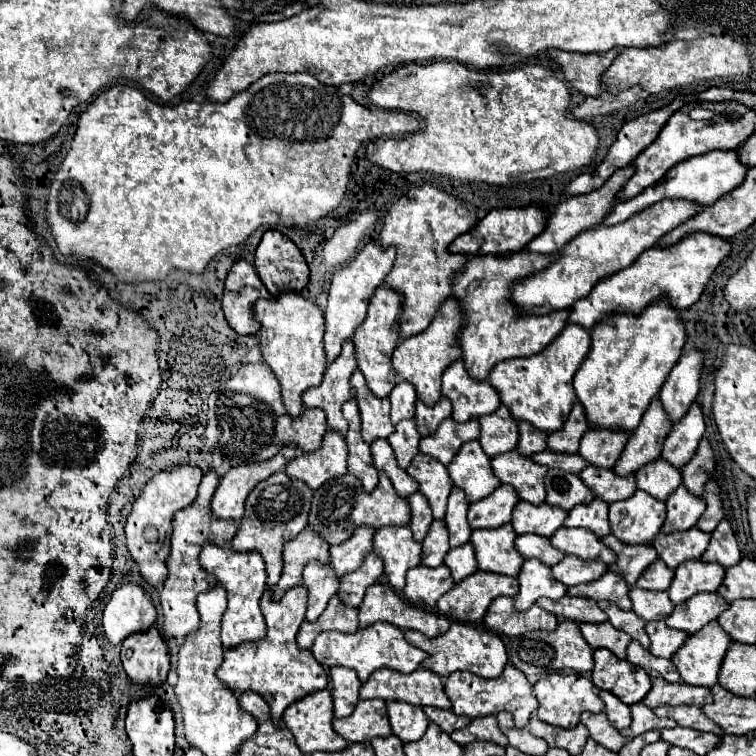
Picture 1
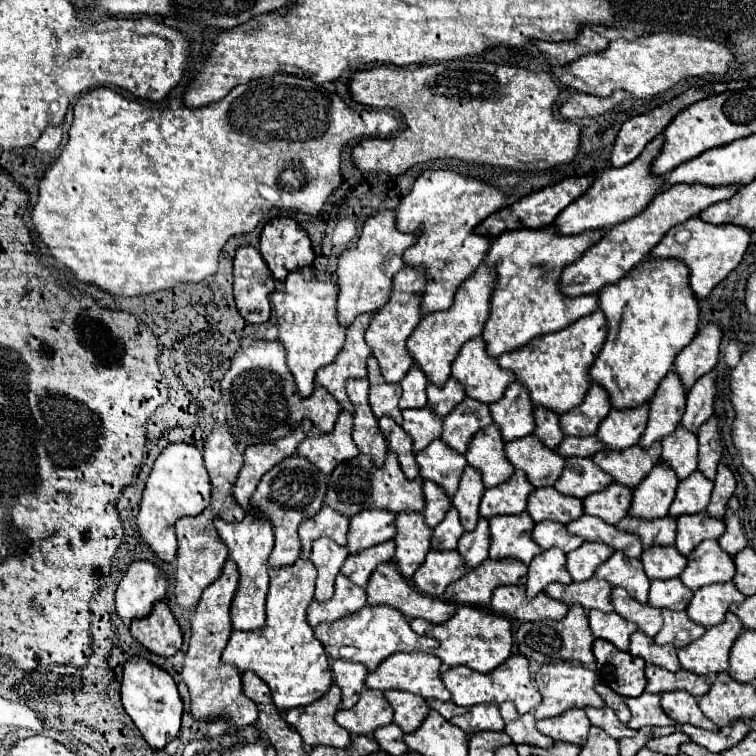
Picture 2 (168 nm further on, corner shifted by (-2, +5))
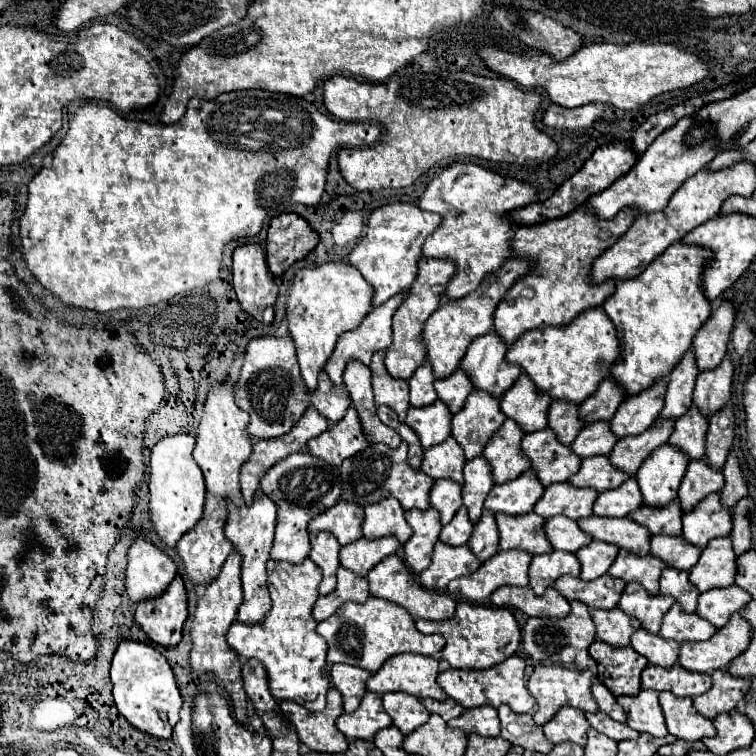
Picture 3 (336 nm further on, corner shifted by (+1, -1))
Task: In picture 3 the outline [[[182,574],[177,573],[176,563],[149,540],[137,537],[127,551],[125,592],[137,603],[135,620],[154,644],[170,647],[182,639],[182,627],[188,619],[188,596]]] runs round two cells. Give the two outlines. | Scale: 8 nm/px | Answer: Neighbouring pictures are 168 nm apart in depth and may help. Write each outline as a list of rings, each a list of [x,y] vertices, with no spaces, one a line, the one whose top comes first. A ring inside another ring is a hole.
[[[142,536],[128,548],[125,592],[133,603],[160,596],[177,574],[176,563]]]
[[[177,574],[158,597],[141,601],[135,620],[154,644],[170,647],[182,639],[182,627],[188,619],[188,596],[182,574]]]

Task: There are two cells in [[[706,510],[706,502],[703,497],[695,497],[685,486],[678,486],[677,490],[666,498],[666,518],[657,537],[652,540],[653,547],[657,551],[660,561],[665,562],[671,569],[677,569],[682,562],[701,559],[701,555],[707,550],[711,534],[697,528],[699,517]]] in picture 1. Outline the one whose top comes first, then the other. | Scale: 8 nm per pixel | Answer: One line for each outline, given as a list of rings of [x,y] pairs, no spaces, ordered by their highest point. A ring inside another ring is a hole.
[[[685,486],[666,498],[666,518],[661,531],[665,533],[683,532],[696,526],[699,517],[706,510],[703,497],[695,497]]]
[[[693,526],[683,532],[665,533],[660,530],[652,544],[660,561],[671,569],[677,569],[682,562],[701,559],[710,538],[711,534]]]

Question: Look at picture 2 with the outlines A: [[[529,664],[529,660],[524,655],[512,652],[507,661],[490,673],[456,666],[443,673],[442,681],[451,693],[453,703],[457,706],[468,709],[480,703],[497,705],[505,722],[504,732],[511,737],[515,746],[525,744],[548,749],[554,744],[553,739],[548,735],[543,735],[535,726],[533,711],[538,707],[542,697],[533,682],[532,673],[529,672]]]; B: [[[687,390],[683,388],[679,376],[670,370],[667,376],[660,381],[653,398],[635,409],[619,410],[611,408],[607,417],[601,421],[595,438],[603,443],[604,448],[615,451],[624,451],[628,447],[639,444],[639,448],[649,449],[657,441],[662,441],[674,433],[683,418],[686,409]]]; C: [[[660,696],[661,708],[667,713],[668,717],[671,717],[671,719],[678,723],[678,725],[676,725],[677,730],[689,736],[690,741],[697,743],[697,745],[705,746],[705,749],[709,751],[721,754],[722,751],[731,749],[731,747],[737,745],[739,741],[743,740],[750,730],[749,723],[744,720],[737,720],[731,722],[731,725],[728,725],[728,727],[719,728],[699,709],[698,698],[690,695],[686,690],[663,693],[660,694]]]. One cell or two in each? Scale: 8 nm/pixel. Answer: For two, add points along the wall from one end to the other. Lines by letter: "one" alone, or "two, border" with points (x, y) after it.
A: two, border (498, 706), (502, 702), (510, 700), (519, 713), (532, 712)
B: two, border (648, 403), (646, 425), (638, 438), (638, 443)
C: two, border (678, 724), (689, 723), (714, 731), (720, 729)

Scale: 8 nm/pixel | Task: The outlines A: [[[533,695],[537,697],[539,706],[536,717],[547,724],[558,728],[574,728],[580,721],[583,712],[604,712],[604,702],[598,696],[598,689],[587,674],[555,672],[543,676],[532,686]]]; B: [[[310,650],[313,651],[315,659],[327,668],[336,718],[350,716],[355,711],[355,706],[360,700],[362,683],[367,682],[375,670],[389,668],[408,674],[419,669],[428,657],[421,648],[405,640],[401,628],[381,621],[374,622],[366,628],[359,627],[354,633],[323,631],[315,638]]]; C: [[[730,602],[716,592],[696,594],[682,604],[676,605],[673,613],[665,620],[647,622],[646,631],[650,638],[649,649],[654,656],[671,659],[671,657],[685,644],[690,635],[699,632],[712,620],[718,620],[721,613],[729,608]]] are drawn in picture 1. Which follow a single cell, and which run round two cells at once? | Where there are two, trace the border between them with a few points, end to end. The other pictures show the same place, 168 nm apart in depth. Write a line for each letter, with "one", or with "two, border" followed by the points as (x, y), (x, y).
A: one
B: two, border (327, 668), (333, 665), (350, 667), (356, 673), (361, 683)
C: two, border (665, 620), (670, 627), (684, 630), (689, 635)

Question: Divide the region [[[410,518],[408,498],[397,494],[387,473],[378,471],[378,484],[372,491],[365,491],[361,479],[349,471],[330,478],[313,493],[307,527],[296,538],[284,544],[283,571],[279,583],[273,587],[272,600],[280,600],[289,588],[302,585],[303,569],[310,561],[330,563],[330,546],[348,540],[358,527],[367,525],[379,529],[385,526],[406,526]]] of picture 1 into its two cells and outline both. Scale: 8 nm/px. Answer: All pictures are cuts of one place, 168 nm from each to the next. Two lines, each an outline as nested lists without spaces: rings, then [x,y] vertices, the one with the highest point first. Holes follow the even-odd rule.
[[[378,471],[378,484],[372,491],[365,491],[361,479],[356,474],[347,472],[330,478],[313,493],[308,526],[312,526],[330,546],[348,540],[354,530],[360,526],[371,526],[379,529],[385,526],[409,525],[411,510],[408,498],[399,496],[387,473]]]
[[[307,525],[296,538],[284,544],[283,560],[281,579],[273,587],[272,600],[280,600],[289,588],[302,585],[303,569],[310,561],[330,563],[330,544]]]

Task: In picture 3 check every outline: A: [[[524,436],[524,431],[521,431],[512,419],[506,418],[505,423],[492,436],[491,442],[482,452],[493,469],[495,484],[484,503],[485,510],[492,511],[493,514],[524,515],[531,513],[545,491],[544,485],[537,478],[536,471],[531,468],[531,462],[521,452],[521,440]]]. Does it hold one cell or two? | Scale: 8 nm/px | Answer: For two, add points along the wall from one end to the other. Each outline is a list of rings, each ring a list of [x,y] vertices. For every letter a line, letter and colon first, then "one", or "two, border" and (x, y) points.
A: two, border (530, 468), (524, 470), (515, 478), (495, 484)

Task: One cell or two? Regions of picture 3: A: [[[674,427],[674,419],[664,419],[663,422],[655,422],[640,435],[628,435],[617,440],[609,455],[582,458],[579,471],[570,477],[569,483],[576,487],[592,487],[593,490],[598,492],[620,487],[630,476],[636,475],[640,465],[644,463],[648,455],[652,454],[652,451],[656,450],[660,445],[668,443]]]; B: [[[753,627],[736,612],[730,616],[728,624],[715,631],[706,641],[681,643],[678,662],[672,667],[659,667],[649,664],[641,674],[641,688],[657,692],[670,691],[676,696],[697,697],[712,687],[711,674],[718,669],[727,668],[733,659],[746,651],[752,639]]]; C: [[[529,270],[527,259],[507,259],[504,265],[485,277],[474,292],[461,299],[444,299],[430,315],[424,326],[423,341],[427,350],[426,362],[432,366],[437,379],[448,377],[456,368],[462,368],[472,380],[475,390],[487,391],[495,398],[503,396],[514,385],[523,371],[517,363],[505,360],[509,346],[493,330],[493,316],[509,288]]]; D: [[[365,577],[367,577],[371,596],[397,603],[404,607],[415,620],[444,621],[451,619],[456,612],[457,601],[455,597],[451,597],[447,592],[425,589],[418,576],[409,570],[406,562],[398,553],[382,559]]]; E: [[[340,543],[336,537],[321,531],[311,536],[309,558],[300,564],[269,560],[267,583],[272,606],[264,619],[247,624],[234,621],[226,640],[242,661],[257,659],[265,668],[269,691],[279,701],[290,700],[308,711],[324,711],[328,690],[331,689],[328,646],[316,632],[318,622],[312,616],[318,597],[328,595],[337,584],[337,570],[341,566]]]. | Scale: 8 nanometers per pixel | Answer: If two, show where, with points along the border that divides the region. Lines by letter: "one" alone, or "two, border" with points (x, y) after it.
A: two, border (609, 455), (608, 460), (613, 466), (617, 466), (630, 475)
B: two, border (677, 663), (687, 670), (705, 672), (710, 675)
C: two, border (492, 330), (478, 336), (467, 347), (465, 355), (458, 365), (459, 367)
D: one
E: two, border (309, 557), (322, 574), (317, 589), (320, 595)

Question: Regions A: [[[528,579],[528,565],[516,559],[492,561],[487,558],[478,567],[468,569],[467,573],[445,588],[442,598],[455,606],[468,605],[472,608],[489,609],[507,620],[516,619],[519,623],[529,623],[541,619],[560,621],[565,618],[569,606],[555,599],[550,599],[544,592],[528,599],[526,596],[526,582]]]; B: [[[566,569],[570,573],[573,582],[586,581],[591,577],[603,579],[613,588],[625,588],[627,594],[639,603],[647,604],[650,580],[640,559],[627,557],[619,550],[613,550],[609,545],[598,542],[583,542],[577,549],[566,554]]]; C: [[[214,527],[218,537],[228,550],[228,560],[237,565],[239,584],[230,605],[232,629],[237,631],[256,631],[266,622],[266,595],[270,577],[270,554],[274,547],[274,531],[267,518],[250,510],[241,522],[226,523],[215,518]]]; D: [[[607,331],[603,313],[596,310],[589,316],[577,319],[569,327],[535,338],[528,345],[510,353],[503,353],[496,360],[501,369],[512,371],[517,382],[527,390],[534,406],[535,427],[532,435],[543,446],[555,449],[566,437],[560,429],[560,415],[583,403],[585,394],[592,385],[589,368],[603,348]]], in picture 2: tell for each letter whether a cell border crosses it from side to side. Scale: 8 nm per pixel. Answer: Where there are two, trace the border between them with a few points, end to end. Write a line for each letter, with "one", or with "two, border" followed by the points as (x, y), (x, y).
A: two, border (525, 586), (522, 584), (500, 585), (492, 593), (489, 608)
B: two, border (614, 550), (610, 557), (594, 571), (594, 576)
C: one
D: two, border (534, 406), (541, 405), (559, 416)

